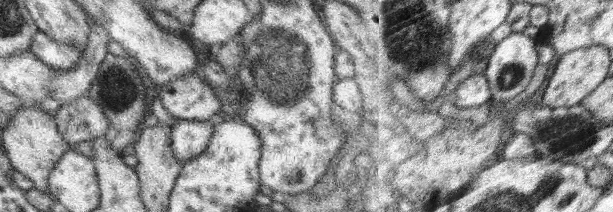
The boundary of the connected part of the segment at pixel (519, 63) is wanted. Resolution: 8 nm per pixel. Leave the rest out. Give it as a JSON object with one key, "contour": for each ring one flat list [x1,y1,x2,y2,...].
{"contour":[[514,33,501,42,494,49,491,64,484,73,489,79,493,99,506,102,522,95,536,76,536,70,539,67,538,58,540,58,540,52,534,37,524,33]]}

